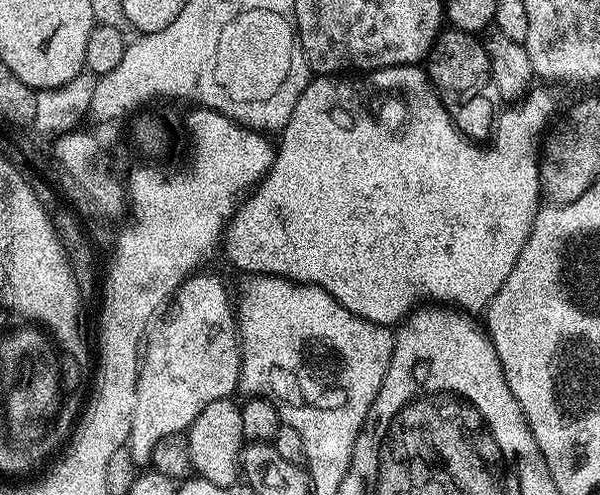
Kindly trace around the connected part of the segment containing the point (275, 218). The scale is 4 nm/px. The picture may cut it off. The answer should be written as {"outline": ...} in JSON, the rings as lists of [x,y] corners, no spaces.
{"outline":[[[394,65],[388,69],[367,71],[362,75],[319,75],[308,80],[305,91],[301,91],[301,99],[297,99],[297,107],[289,123],[281,131],[280,137],[283,138],[277,141],[277,152],[271,169],[258,188],[240,205],[227,228],[225,253],[227,249],[228,259],[241,272],[247,273],[246,275],[284,277],[301,285],[321,287],[326,293],[333,295],[333,299],[337,299],[341,307],[353,311],[353,315],[369,319],[369,323],[378,325],[398,326],[415,309],[414,305],[423,305],[422,301],[454,307],[468,315],[482,314],[497,295],[497,291],[501,291],[505,279],[509,279],[521,255],[521,247],[525,247],[533,231],[535,216],[541,212],[541,142],[548,128],[547,120],[555,113],[555,97],[547,89],[534,89],[532,88],[518,103],[508,104],[507,110],[504,113],[502,110],[496,116],[493,136],[489,141],[491,146],[482,149],[479,146],[482,144],[464,137],[459,132],[455,120],[447,114],[447,108],[433,88],[426,68],[419,65]]]}

